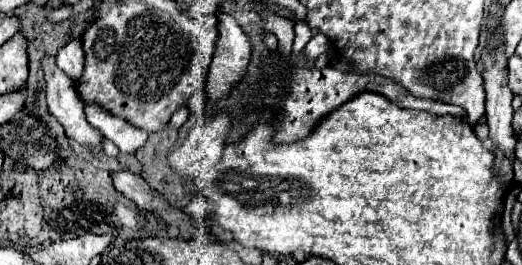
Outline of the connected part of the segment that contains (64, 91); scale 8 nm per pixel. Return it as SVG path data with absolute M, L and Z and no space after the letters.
M54 56L42 58L42 70L46 78L48 110L64 126L66 136L74 138L76 142L84 146L100 144L102 134L88 124L84 110L82 110L84 104L76 92L76 84L62 70L58 70Z

